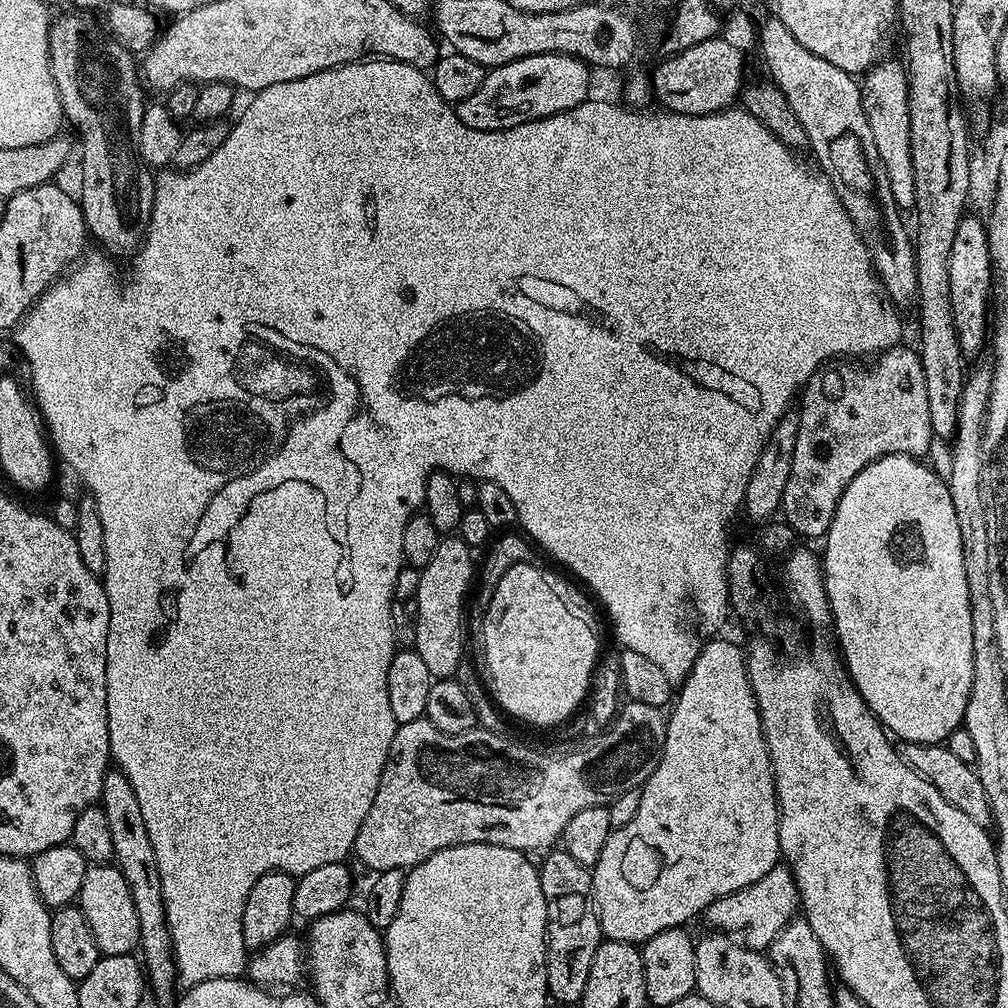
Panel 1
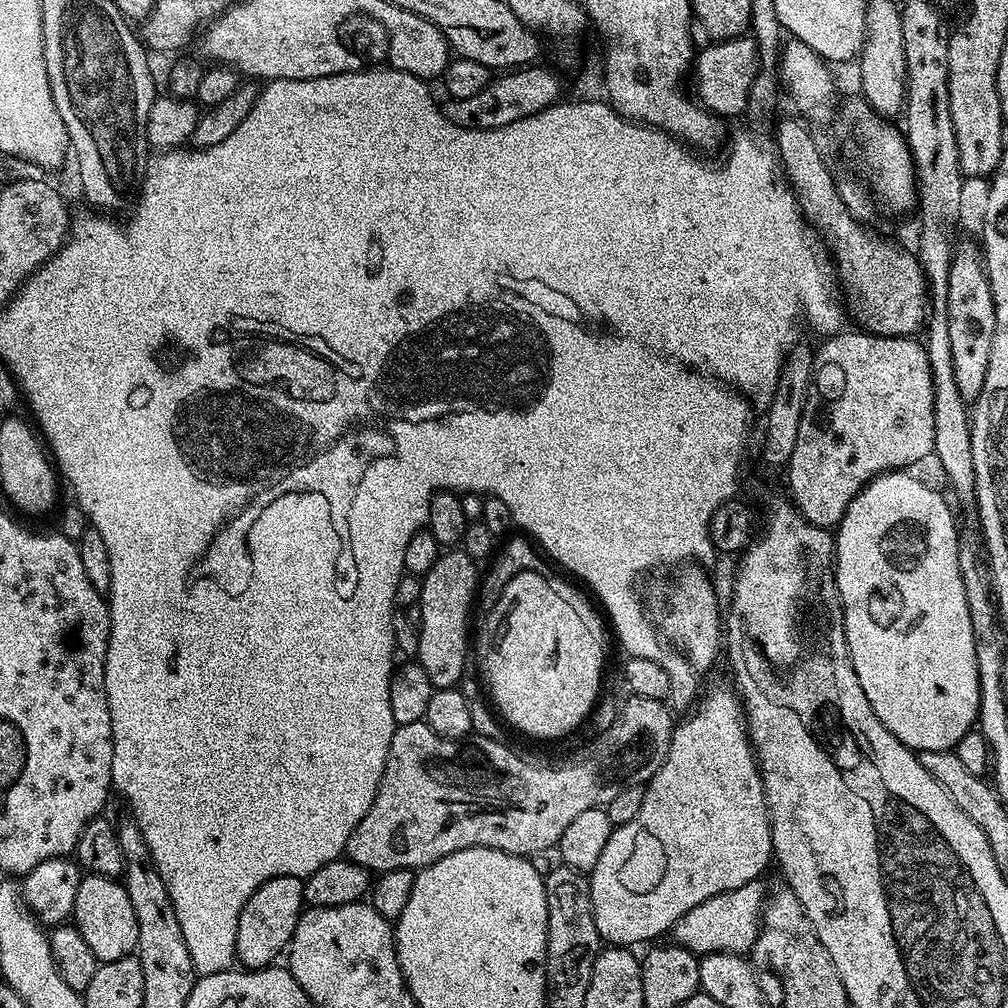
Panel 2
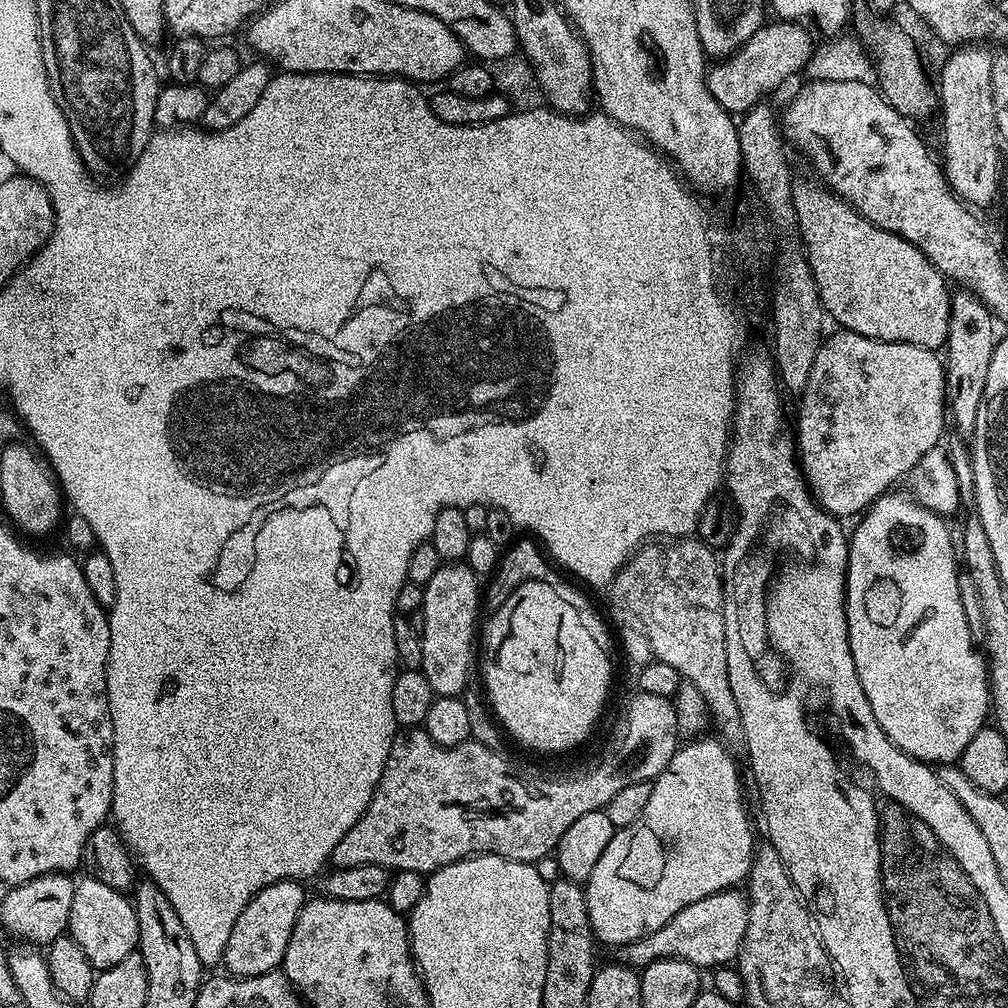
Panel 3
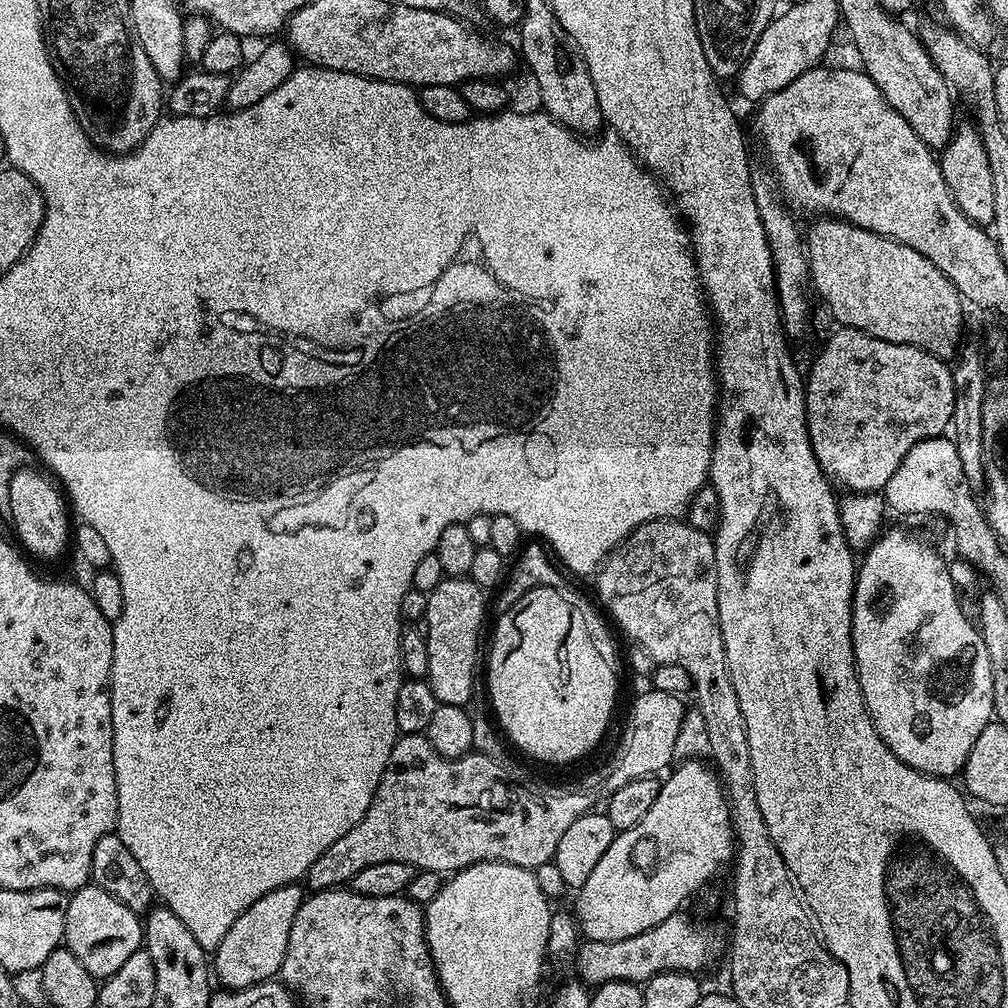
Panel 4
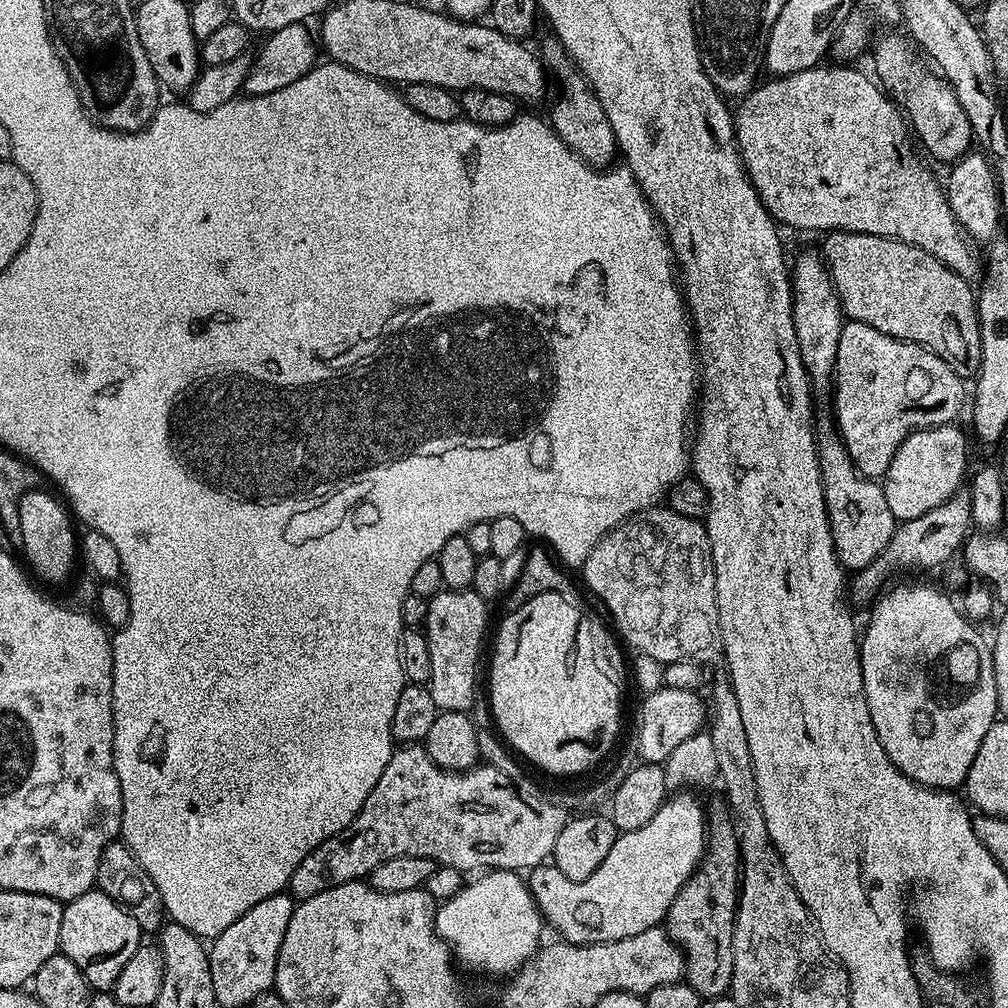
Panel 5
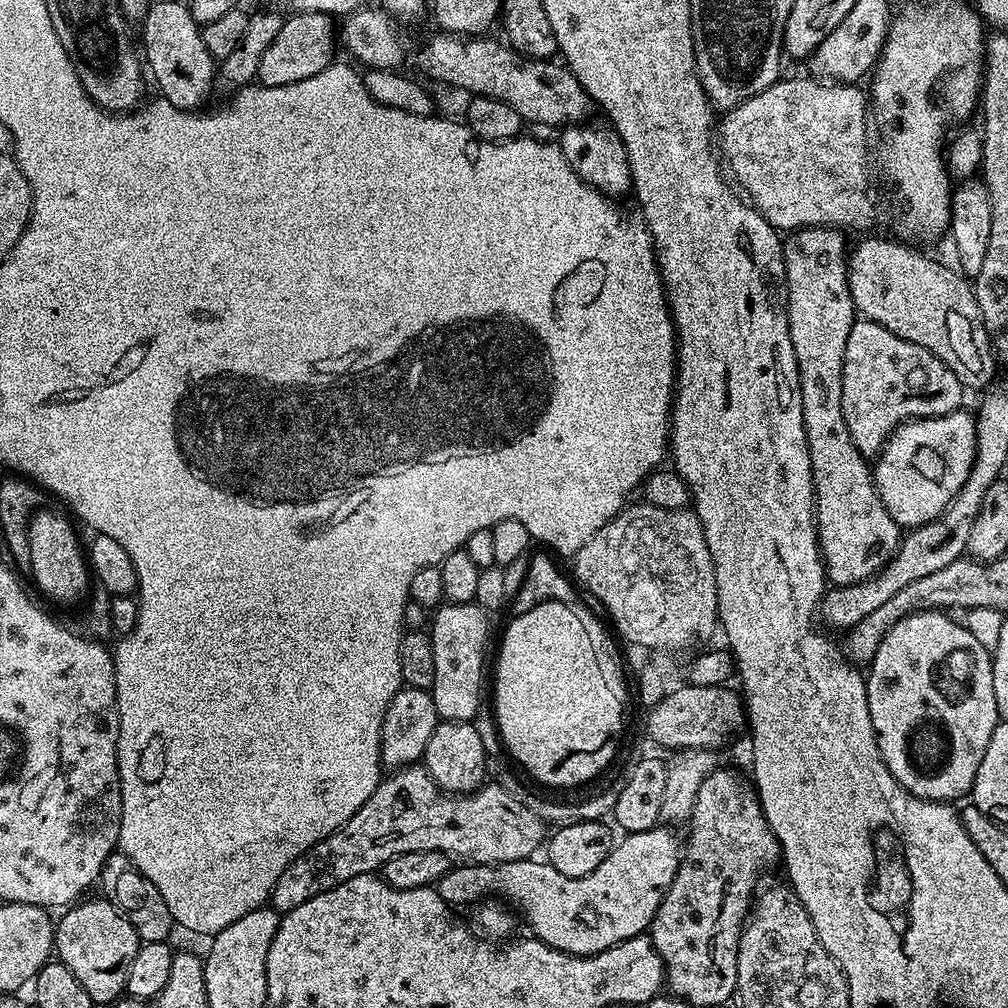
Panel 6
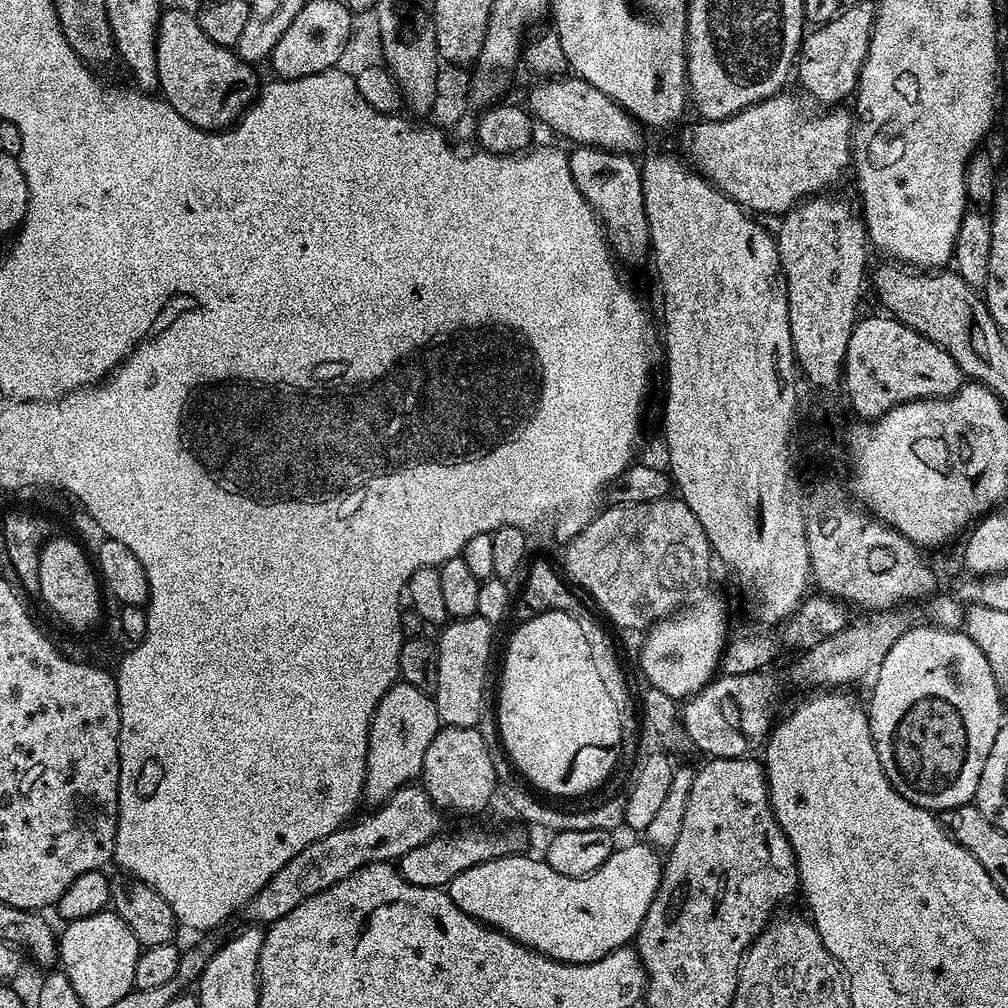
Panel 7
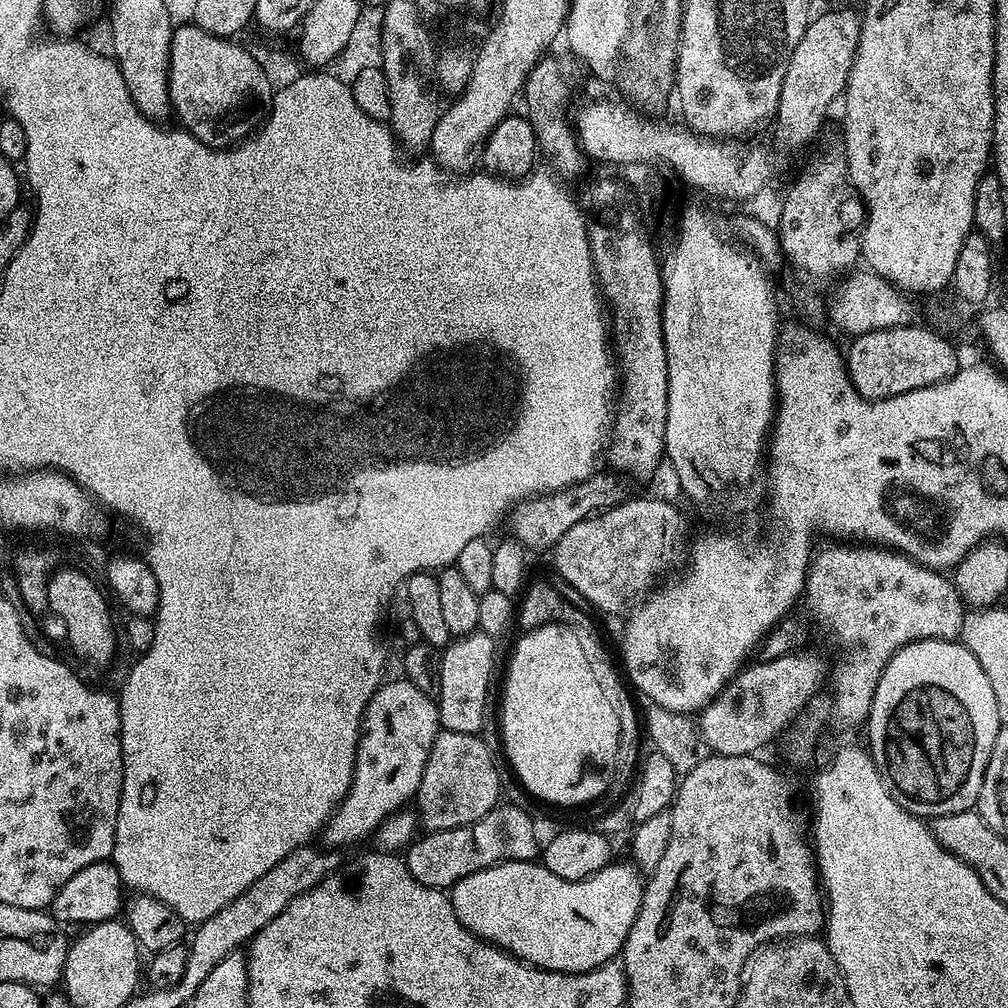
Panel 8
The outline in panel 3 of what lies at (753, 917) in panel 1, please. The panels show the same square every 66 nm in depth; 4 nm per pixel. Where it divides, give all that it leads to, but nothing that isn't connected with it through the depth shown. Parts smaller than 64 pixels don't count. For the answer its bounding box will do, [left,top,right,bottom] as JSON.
[619,890,748,970]

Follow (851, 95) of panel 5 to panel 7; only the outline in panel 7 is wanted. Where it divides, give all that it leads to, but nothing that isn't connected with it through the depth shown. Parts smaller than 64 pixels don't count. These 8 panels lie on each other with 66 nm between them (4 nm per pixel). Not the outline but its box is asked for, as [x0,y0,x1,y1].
[684,94,854,214]

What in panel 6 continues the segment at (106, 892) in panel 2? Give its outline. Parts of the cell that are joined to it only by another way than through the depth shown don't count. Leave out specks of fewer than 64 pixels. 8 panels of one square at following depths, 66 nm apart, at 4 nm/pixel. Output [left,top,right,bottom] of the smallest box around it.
[54,899,142,1005]

